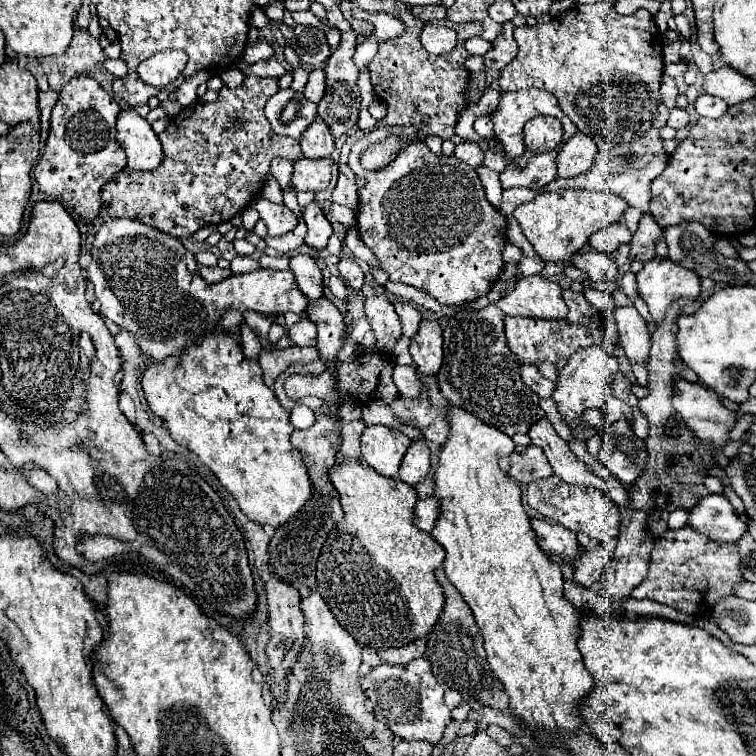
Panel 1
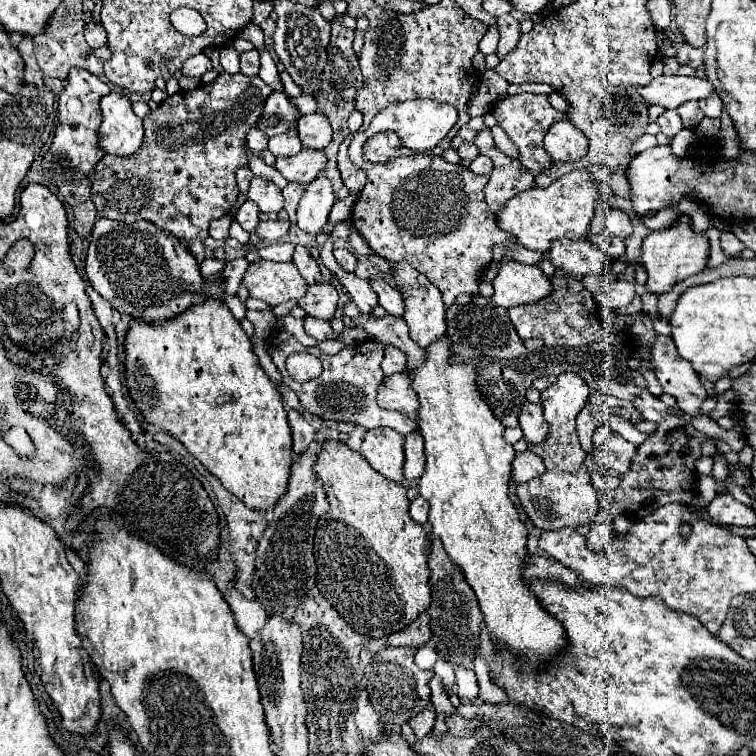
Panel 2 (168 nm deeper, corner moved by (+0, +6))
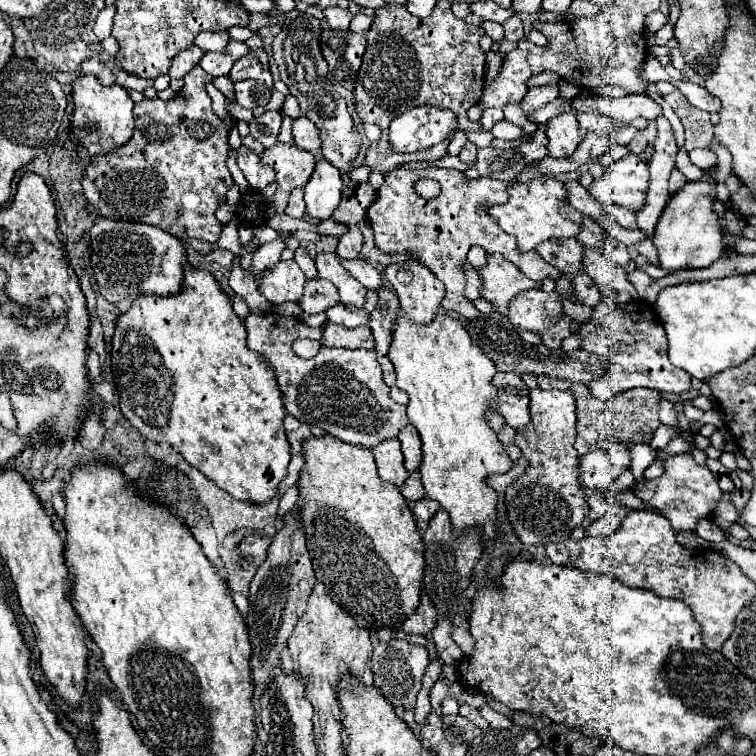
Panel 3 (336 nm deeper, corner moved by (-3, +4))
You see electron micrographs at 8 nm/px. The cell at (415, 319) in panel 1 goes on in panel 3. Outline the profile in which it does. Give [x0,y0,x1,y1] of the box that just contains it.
[340,260,384,290]

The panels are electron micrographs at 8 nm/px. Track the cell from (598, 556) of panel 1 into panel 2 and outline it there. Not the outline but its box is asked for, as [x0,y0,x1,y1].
[587,522,615,550]

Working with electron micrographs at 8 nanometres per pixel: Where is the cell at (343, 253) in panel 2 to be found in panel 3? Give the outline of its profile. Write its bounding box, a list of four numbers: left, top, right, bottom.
[336,226,362,260]

